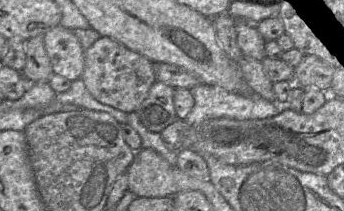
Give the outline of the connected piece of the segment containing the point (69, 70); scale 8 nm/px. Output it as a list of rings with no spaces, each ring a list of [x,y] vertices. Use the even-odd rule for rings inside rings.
[[[58,24],[43,34],[43,42],[53,73],[70,81],[81,78],[84,49],[72,29]]]

